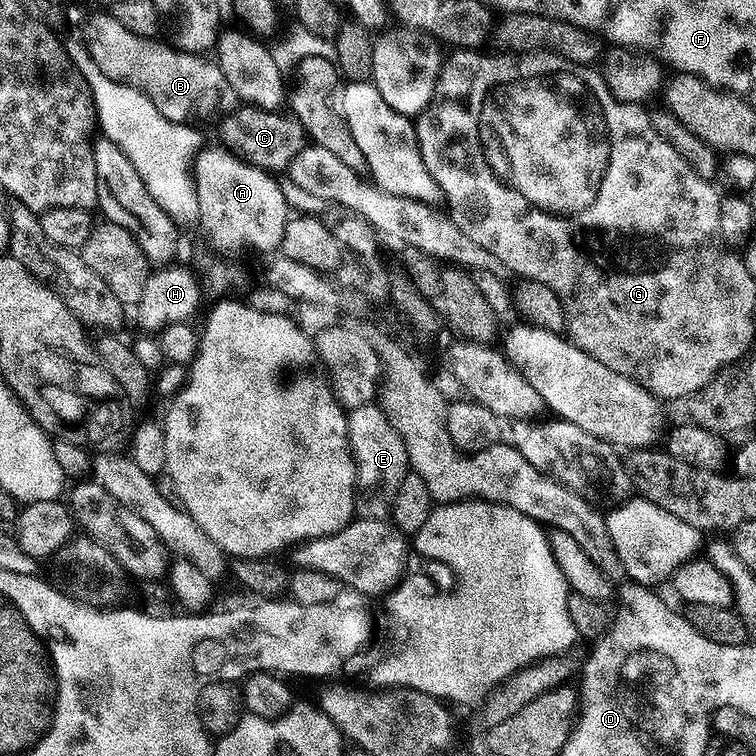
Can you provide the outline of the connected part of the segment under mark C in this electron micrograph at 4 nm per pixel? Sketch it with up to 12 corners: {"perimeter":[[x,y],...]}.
{"perimeter":[[237,106],[219,143],[263,172],[287,173],[306,147],[284,110]]}

